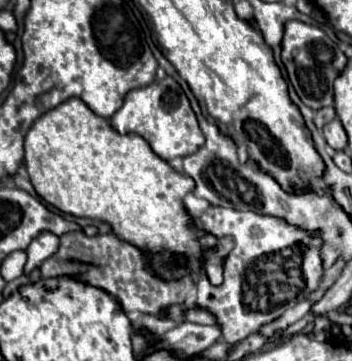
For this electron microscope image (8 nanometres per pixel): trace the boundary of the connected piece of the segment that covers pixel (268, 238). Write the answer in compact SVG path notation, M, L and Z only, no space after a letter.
M211 207L201 215L201 225L213 233L215 237L233 237L235 239L235 247L229 253L227 261L225 261L225 281L219 287L213 287L207 279L205 273L199 271L197 273L197 303L205 309L209 309L223 331L223 337L227 343L239 343L245 337L249 337L251 333L255 333L261 325L277 319L283 315L285 309L297 305L299 301L303 301L311 291L317 289L319 279L323 275L323 267L321 267L321 257L317 255L317 243L321 243L317 237L313 237L311 233L297 229L297 227L289 227L287 223L281 223L281 219L273 219L267 215L257 215L253 211L233 211L233 209L225 209L225 207Z

